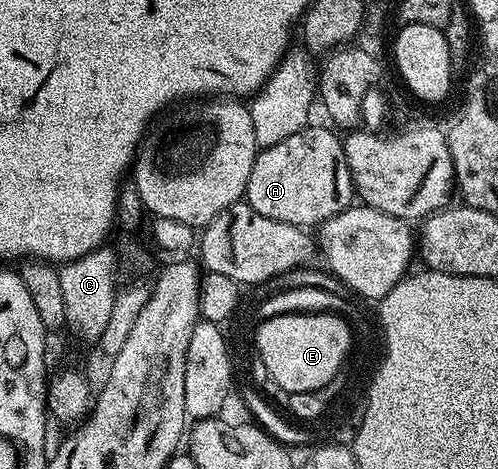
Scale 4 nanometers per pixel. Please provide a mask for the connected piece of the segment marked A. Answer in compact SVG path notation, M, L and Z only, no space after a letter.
M306 125L299 133L291 133L291 137L258 150L244 194L255 213L263 213L271 221L313 229L346 211L354 202L353 178L347 169L344 142L336 130L313 126Z

